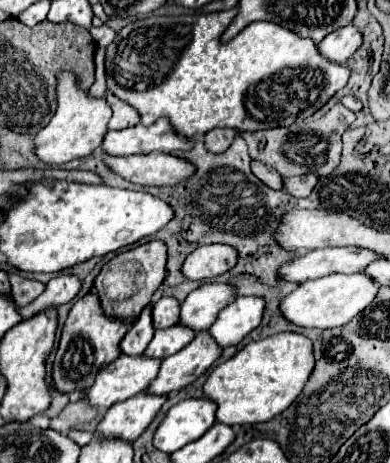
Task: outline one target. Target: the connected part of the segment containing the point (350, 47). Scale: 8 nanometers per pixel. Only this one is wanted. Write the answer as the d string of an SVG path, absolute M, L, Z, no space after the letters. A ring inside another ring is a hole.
M344 26L342 30L336 30L332 34L328 34L322 42L318 42L318 52L334 62L334 64L344 64L362 44L362 34L358 34L358 30L354 30L354 26Z

